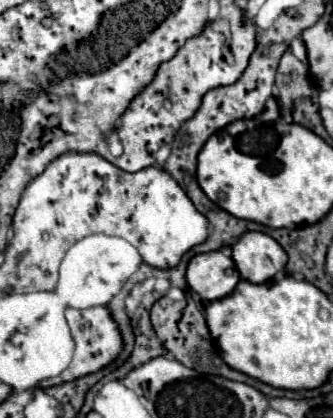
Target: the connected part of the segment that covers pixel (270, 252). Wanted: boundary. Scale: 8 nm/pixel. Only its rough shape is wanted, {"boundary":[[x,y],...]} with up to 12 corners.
{"boundary":[[250,231],[232,245],[242,279],[266,283],[288,257],[270,235]]}

